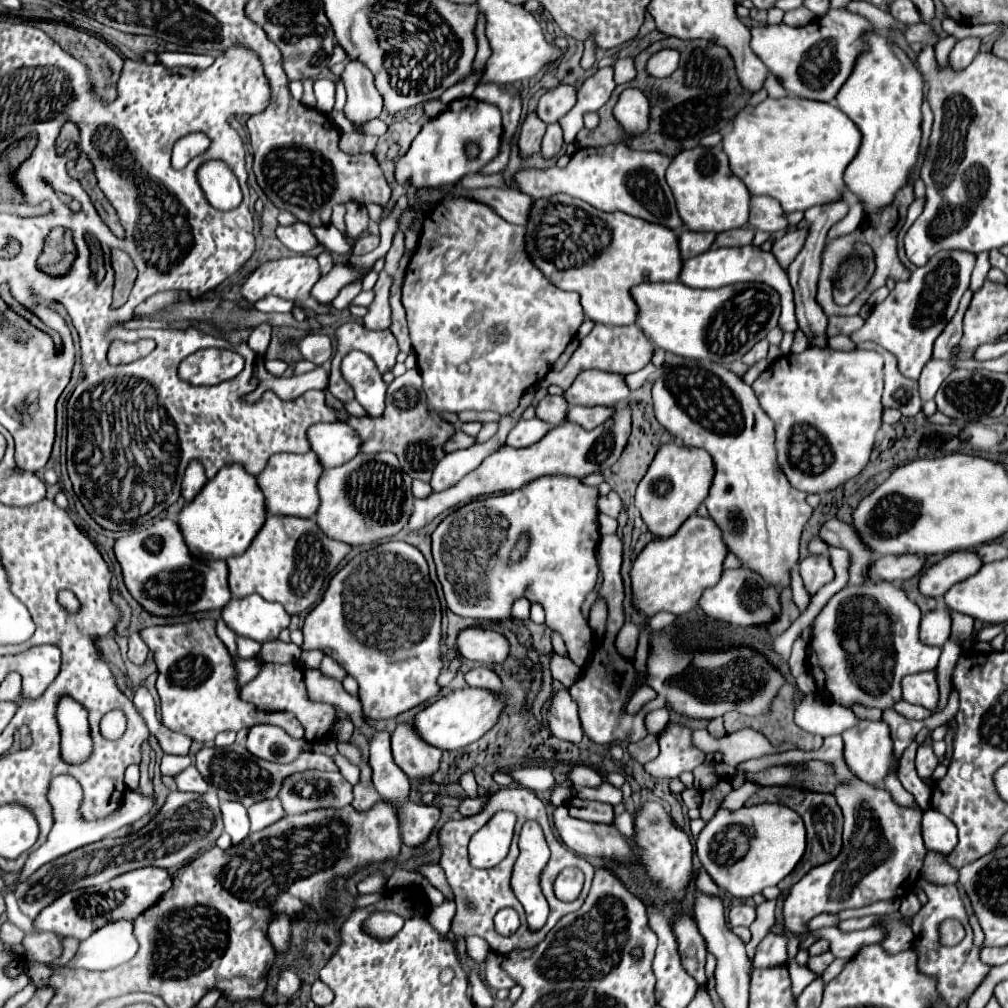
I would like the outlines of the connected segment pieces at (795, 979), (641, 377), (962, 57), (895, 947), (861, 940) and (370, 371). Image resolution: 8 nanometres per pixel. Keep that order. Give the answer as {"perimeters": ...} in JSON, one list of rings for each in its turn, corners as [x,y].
{"perimeters":[[[[787,959],[787,969],[791,973],[791,983],[793,983],[793,995],[799,997],[799,993],[817,977],[813,971],[807,967],[801,967],[795,959]]],[[[649,362],[642,370],[635,371],[631,375],[625,375],[625,383],[629,385],[631,391],[641,389],[645,382],[649,379],[651,374],[655,371],[656,367],[652,362]]],[[[965,37],[965,39],[957,41],[957,45],[951,51],[951,59],[949,59],[951,67],[961,69],[961,67],[969,65],[969,61],[973,61],[973,57],[977,55],[979,47],[981,47],[981,37]]],[[[891,921],[885,925],[889,929],[889,937],[881,943],[889,953],[897,953],[897,951],[905,951],[911,949],[911,941],[913,941],[913,931],[909,925],[903,925],[899,921]]],[[[825,927],[825,929],[819,929],[819,931],[811,933],[811,935],[819,935],[821,939],[827,939],[831,943],[831,951],[835,953],[836,958],[833,963],[827,967],[821,976],[825,985],[842,971],[845,963],[863,945],[871,945],[871,943],[883,941],[885,939],[885,933],[887,931],[877,929],[877,927],[869,927],[865,931],[851,931],[851,933],[845,933],[845,931],[837,929],[837,927]]],[[[353,351],[343,359],[341,371],[349,385],[353,387],[355,399],[367,411],[367,415],[381,417],[385,411],[387,383],[377,371],[377,365],[373,365],[371,357],[361,351]]]]}

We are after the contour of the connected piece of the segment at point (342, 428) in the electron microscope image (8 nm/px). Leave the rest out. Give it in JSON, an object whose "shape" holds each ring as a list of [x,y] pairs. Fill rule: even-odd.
{"shape":[[[343,421],[315,423],[307,431],[311,451],[317,455],[323,469],[339,467],[359,453],[357,433]]]}

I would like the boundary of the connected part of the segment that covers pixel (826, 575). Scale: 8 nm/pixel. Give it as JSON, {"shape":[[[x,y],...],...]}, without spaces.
{"shape":[[[807,555],[801,563],[801,577],[811,595],[815,595],[825,583],[833,581],[833,567],[827,555]]]}

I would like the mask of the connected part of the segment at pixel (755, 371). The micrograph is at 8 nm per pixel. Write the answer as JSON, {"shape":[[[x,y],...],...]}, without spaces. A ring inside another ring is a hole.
{"shape":[[[765,359],[757,361],[753,367],[749,367],[749,369],[747,369],[747,373],[743,375],[743,381],[751,385],[751,383],[753,383],[753,381],[755,381],[755,379],[757,379],[757,377],[759,377],[759,375],[761,375],[765,369],[767,369],[767,365],[769,365],[769,363],[767,363]]]}

